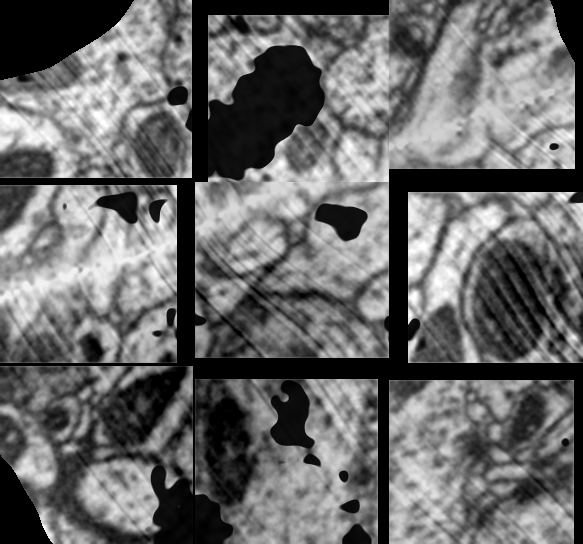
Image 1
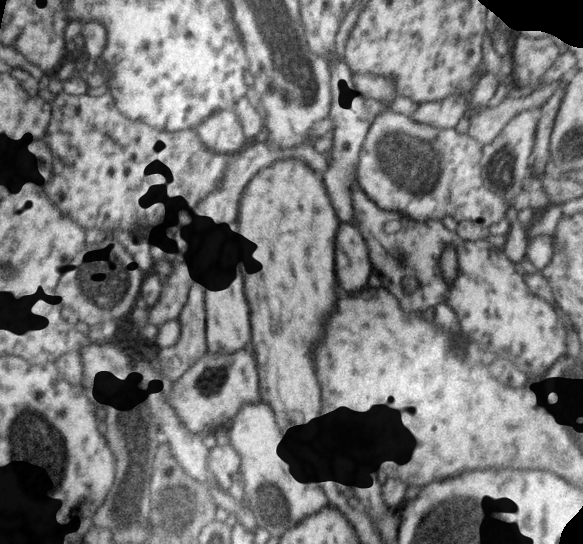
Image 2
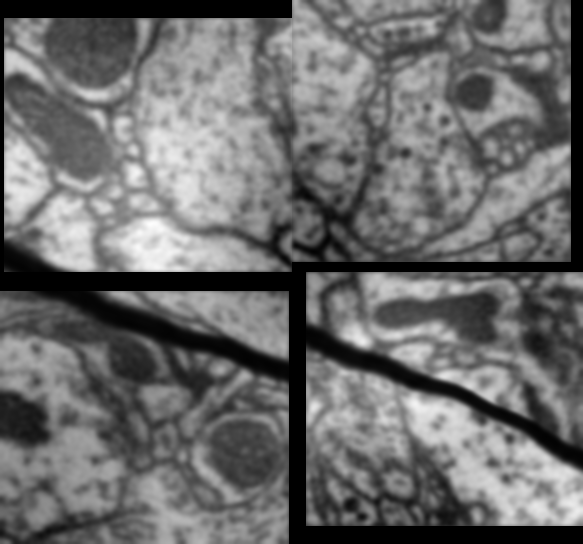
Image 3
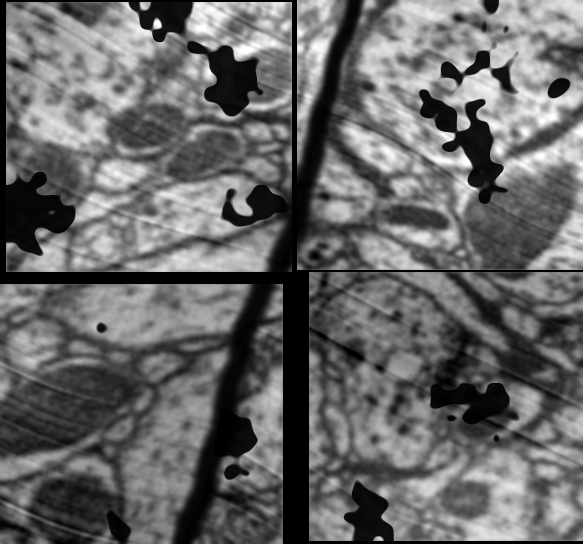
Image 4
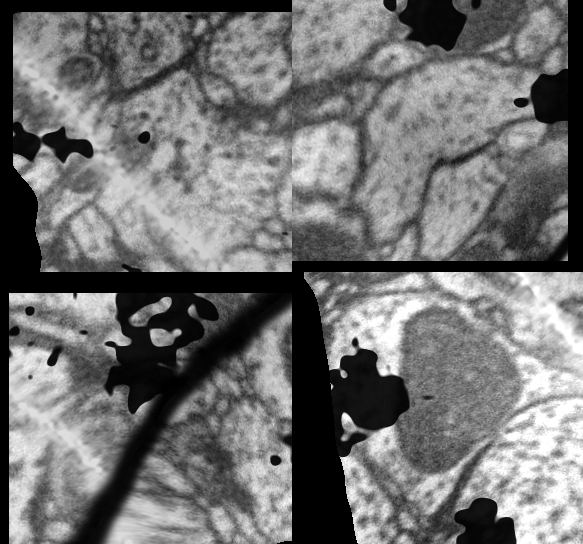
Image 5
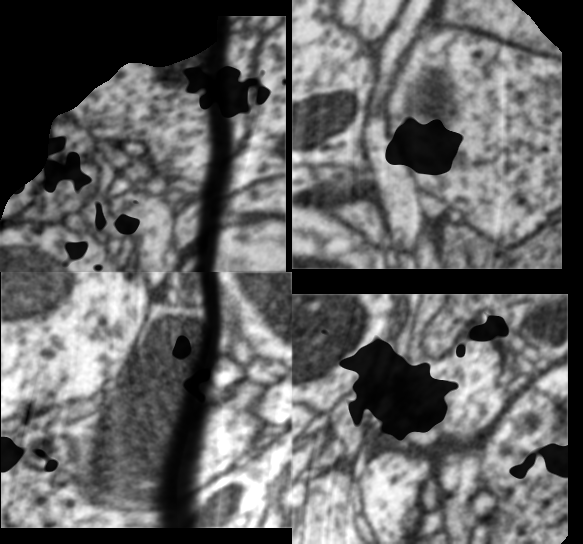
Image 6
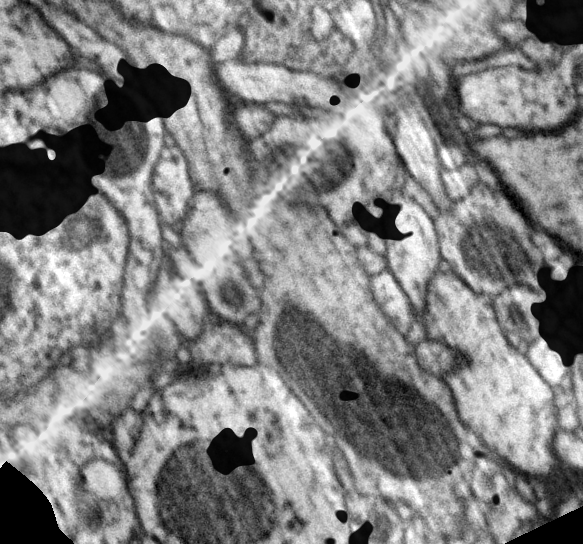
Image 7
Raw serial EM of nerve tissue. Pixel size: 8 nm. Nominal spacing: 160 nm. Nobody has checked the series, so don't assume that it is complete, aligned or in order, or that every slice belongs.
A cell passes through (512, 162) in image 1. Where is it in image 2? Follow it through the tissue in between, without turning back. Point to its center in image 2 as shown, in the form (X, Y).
(369, 85)

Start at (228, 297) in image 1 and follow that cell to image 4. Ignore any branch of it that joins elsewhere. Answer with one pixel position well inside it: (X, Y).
(112, 174)

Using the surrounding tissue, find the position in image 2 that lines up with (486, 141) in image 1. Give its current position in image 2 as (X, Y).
(318, 74)

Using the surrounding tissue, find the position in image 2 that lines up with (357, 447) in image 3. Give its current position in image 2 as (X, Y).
(99, 168)

